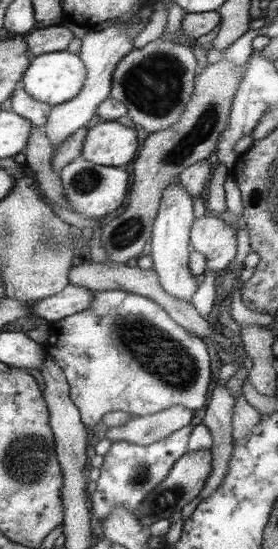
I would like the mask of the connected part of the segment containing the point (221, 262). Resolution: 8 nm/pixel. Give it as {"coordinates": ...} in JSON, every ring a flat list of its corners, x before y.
{"coordinates":[[202,216,194,220,190,245,207,258,206,271,223,273,236,258,237,236,235,228,223,217]]}

